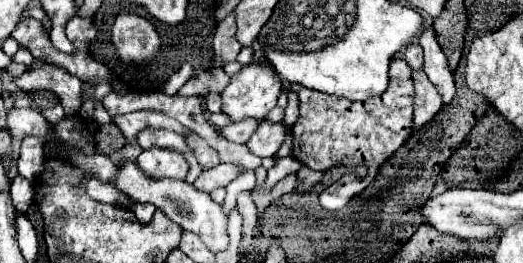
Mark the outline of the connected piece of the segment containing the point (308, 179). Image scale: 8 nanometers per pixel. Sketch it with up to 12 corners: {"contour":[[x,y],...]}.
{"contour":[[302,168],[296,178],[294,192],[312,190],[324,172]]}

